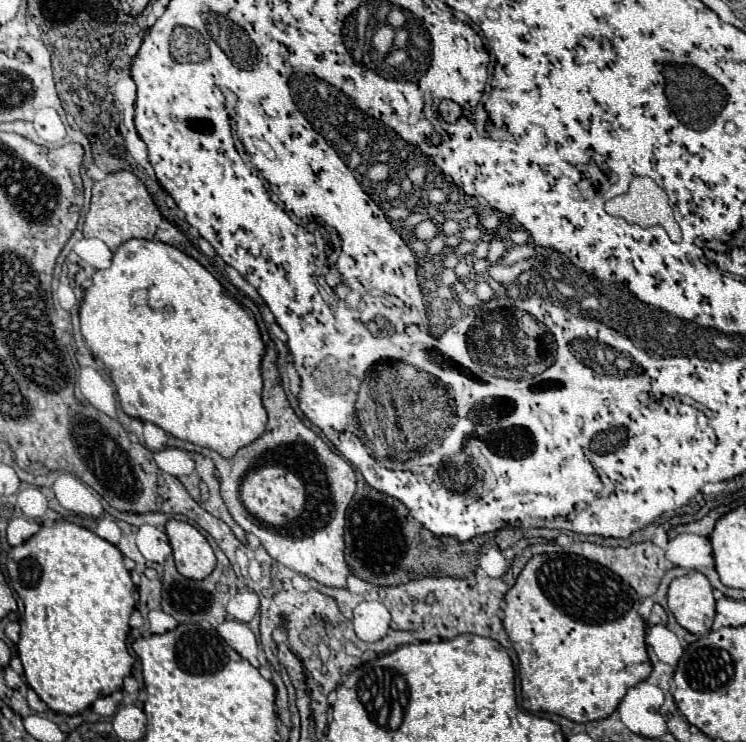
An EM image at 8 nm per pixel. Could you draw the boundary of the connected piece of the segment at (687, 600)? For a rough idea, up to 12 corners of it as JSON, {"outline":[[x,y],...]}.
{"outline":[[688,572],[668,588],[684,630],[708,634],[716,614],[708,578]]}

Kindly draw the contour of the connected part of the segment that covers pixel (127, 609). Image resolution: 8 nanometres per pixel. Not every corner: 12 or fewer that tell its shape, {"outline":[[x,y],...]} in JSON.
{"outline":[[60,520],[8,554],[18,656],[66,716],[122,688],[138,590]]}

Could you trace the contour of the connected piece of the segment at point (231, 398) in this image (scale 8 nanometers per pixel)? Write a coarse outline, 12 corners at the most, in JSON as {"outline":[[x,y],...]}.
{"outline":[[124,242],[80,304],[128,416],[232,458],[264,342],[202,264]]}

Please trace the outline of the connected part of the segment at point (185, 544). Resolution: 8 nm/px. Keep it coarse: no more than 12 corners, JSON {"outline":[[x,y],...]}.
{"outline":[[168,520],[176,570],[204,580],[216,566],[208,540]]}

